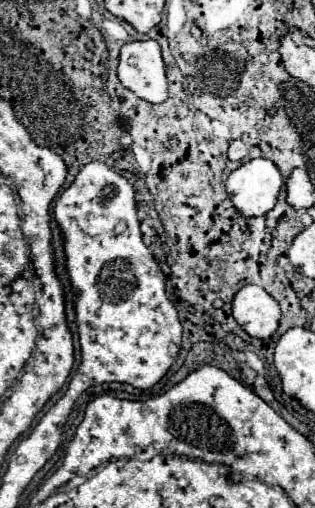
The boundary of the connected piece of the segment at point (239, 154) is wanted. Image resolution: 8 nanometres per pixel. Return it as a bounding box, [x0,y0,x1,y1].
[228,140,248,162]

